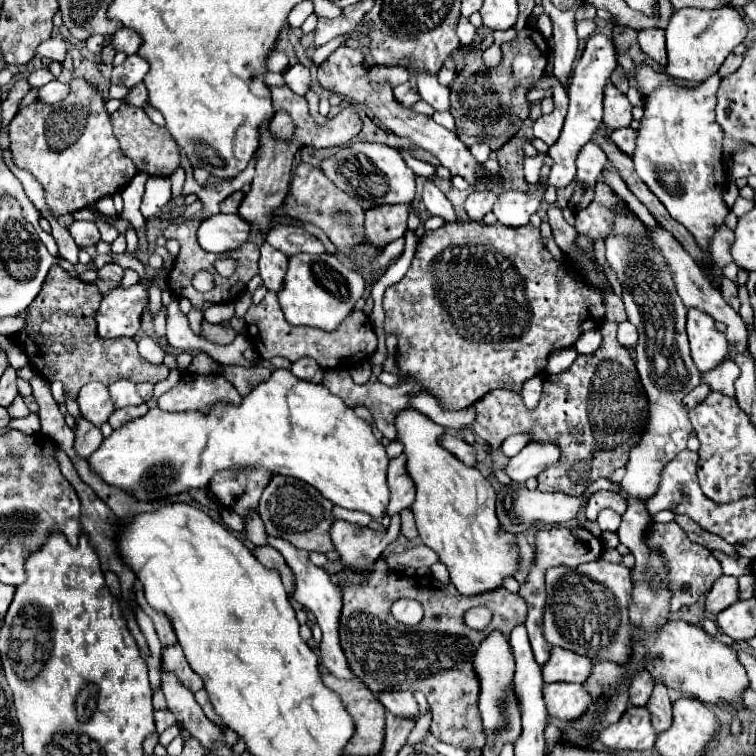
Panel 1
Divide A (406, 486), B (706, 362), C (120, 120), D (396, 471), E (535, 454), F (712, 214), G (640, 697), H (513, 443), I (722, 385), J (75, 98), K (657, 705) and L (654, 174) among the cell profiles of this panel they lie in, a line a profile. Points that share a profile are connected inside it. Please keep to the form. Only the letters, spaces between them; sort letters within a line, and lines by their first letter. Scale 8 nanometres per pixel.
A D
B
C
E
F L
G
H
I
J
K

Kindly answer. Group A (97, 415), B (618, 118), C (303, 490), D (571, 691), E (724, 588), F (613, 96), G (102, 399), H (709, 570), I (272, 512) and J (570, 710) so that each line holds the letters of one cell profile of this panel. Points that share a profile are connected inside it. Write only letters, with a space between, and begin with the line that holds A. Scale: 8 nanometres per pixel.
A G
B F
C I
D J
E
H

